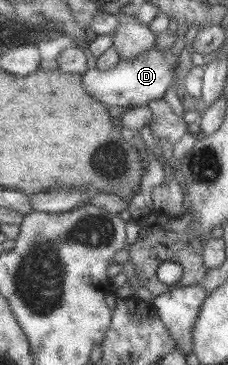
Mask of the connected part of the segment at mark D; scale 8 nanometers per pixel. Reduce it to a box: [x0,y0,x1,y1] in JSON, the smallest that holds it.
[81,45,178,106]

